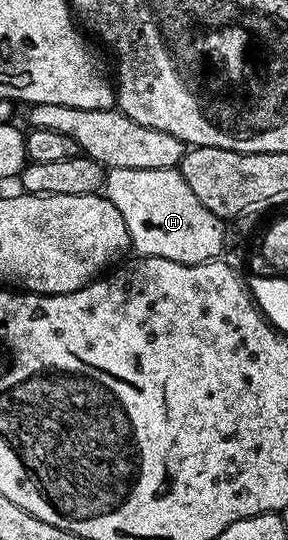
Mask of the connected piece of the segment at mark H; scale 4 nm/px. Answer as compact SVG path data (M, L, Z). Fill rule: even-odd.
M180 168L148 169L147 171L110 169L105 175L103 193L111 203L115 203L115 207L119 207L119 215L123 215L123 223L127 223L132 248L137 249L138 254L171 259L184 265L201 265L205 261L220 258L221 249L226 248L222 218L207 211L207 207L199 203L195 191L187 187L187 179L183 179Z

